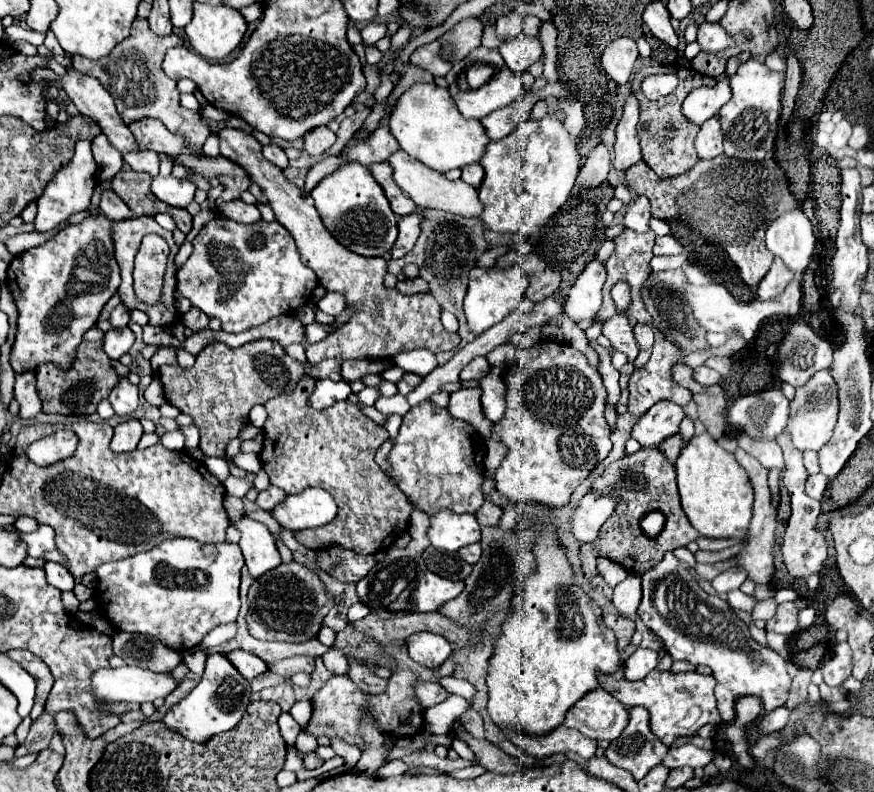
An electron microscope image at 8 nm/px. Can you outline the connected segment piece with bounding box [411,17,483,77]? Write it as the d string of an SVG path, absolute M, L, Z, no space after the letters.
M463 19L437 41L419 47L411 55L411 65L429 71L433 77L445 77L457 61L481 45L481 35L483 25L479 19Z

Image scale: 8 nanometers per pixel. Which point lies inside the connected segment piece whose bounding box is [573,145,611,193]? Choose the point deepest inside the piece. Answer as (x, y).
(594, 171)

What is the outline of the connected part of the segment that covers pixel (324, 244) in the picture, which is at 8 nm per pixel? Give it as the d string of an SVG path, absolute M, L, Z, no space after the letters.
M221 129L221 155L229 157L231 161L239 161L249 169L253 183L261 185L267 195L267 203L273 207L277 221L293 235L301 259L309 265L318 282L327 291L336 291L344 295L346 305L353 309L351 319L331 333L327 339L305 347L306 357L311 365L317 365L323 359L391 359L401 351L427 347L433 353L451 351L459 345L459 335L445 331L441 325L441 305L435 301L431 293L417 293L417 295L403 295L395 287L385 287L383 279L387 275L387 259L383 257L363 257L341 243L335 241L333 235L327 233L315 205L313 197L303 189L295 187L283 177L283 171L277 169L273 163L261 157L261 143L239 129Z

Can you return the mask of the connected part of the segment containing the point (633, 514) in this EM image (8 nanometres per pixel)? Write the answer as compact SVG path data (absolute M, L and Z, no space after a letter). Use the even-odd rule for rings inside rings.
M643 447L637 453L625 455L623 459L611 463L605 469L605 473L593 481L591 491L611 495L617 507L611 513L611 517L605 521L605 527L601 527L597 539L591 545L589 543L581 545L579 559L587 581L591 581L597 575L597 561L601 557L619 563L621 567L627 569L627 573L643 575L649 569L653 569L657 561L663 559L669 547L673 549L683 547L689 541L695 541L699 537L699 533L693 529L693 525L689 523L689 519L681 509L677 481L675 481L675 467L671 461L663 457L659 449ZM651 511L661 511L665 515L663 531L657 537L647 537L641 529L641 519Z

